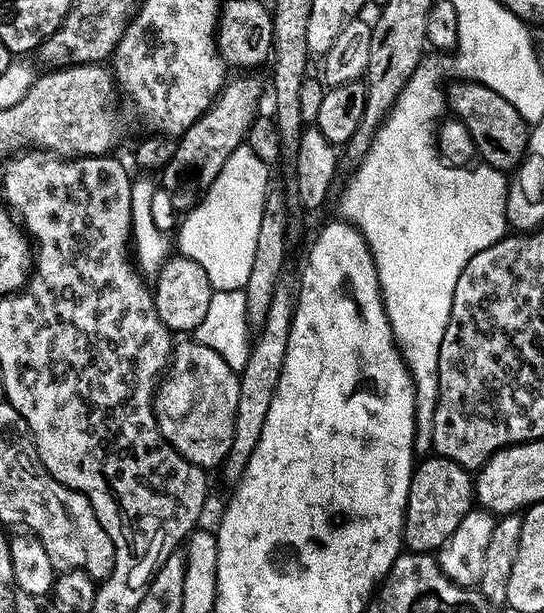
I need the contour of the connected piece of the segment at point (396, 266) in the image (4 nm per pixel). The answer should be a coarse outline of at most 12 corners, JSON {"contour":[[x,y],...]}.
{"contour":[[413,70],[338,212],[371,251],[433,448],[457,278],[509,232],[508,177],[436,147]]}

